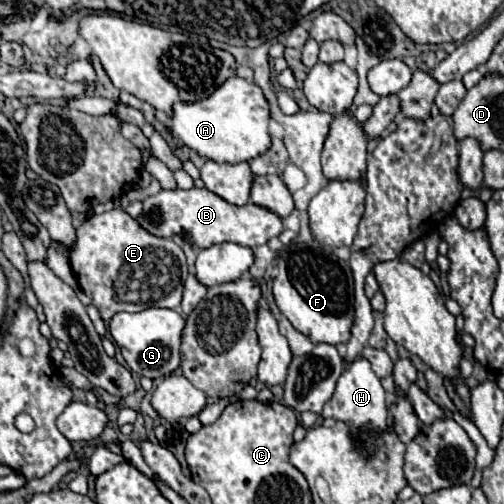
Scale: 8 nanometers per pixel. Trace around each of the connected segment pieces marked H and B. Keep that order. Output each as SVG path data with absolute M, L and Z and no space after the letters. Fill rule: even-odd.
M357 358L341 374L341 378L337 380L335 396L327 402L327 408L323 408L323 418L339 418L341 422L345 422L363 458L371 458L375 454L379 436L389 430L389 412L385 402L385 390L367 360Z
M163 188L155 196L143 200L143 208L147 208L147 212L143 212L137 218L141 228L161 238L171 238L177 234L185 236L193 250L205 250L213 244L223 244L223 242L235 242L239 246L255 248L267 244L273 236L279 236L283 230L283 220L275 216L271 210L259 208L251 202L245 206L227 204L223 198L209 192L207 188L191 188L191 190Z

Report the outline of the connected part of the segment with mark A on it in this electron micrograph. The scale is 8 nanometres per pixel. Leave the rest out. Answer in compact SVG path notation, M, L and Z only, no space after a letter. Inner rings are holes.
M231 76L227 78L213 94L209 94L203 100L197 102L175 102L173 104L173 116L171 116L171 126L169 126L169 134L183 146L195 150L201 158L207 160L215 160L215 162L243 162L243 160L253 160L259 154L263 154L269 146L271 146L271 138L269 138L269 104L261 92L261 88L253 82L247 82L243 78Z

